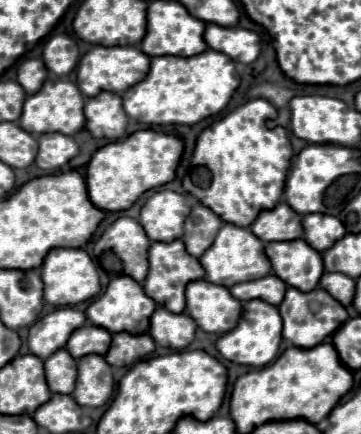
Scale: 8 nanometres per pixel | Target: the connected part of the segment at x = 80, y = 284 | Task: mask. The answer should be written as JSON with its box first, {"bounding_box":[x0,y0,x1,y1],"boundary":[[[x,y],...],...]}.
{"bounding_box":[42,249,100,307],"boundary":[[[52,249],[42,265],[42,281],[44,281],[44,301],[64,307],[78,305],[88,301],[100,293],[100,277],[94,261],[84,249]]]}

